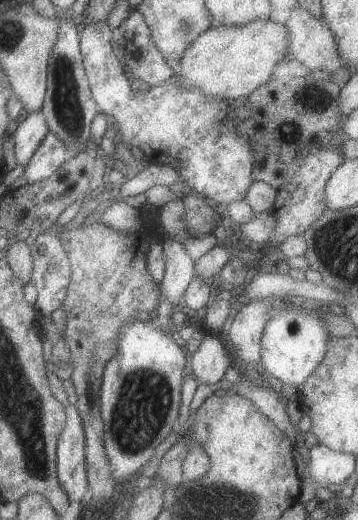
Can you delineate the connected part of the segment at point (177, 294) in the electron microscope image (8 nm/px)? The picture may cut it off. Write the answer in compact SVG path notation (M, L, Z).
M171 238L164 242L166 271L159 284L159 291L174 309L180 308L185 290L196 276L195 261L189 257L184 246Z

